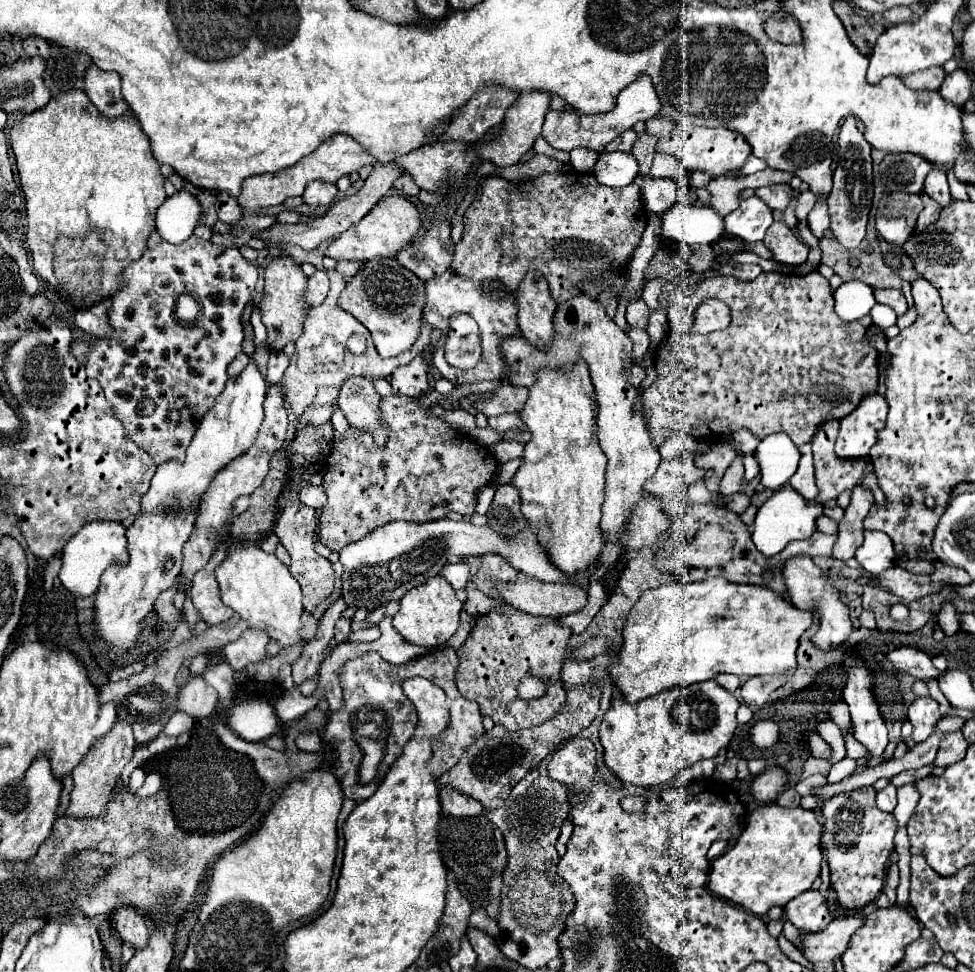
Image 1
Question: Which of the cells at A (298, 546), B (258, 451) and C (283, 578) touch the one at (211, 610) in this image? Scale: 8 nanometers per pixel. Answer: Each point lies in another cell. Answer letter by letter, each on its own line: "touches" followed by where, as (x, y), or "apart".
A: apart
B: touches (201, 569)
C: touches (218, 583)

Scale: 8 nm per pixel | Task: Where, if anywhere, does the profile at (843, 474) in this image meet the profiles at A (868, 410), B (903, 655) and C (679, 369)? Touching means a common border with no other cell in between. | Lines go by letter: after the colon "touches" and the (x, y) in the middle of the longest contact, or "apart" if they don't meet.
A: touches (837, 454)
B: apart
C: touches (821, 425)

